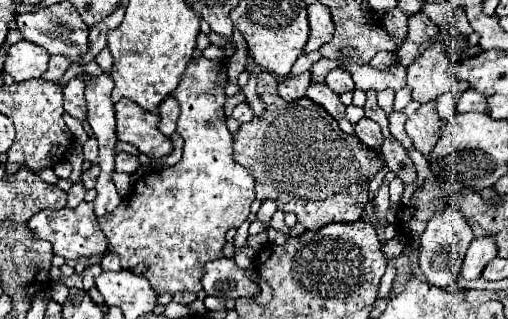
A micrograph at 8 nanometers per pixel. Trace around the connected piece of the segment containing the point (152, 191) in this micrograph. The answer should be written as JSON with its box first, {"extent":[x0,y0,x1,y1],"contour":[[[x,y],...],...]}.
{"extent":[97,58,255,294],"contour":[[[199,58],[199,60],[191,60],[191,62],[189,62],[185,74],[181,76],[179,88],[173,90],[173,96],[175,96],[175,100],[177,100],[179,106],[181,106],[181,114],[179,114],[179,120],[177,120],[177,132],[181,134],[181,138],[183,138],[183,142],[185,142],[181,162],[179,162],[177,166],[173,166],[173,168],[165,168],[165,170],[159,170],[159,172],[145,174],[141,180],[135,182],[133,192],[131,192],[131,196],[129,196],[127,200],[123,200],[123,202],[121,202],[113,212],[109,212],[107,216],[97,218],[101,232],[103,232],[103,234],[107,236],[107,240],[109,240],[109,248],[107,248],[107,250],[119,254],[119,258],[121,258],[121,268],[123,268],[123,270],[135,270],[135,266],[143,264],[143,266],[145,266],[145,272],[143,272],[141,276],[147,278],[147,280],[151,282],[151,288],[153,288],[157,294],[165,294],[165,292],[167,292],[167,294],[175,294],[175,292],[199,292],[199,290],[201,290],[201,276],[205,274],[205,272],[203,272],[203,266],[205,266],[207,262],[217,260],[217,258],[223,256],[223,246],[225,246],[225,242],[227,242],[227,240],[225,240],[227,230],[229,230],[229,228],[237,228],[237,226],[241,226],[241,224],[247,220],[247,216],[249,216],[249,206],[251,206],[251,202],[255,200],[255,180],[253,180],[253,176],[233,160],[233,134],[227,130],[227,126],[225,126],[225,114],[223,114],[225,86],[227,86],[227,68],[225,68],[223,62],[211,62],[211,60],[207,60],[207,58]]]}

